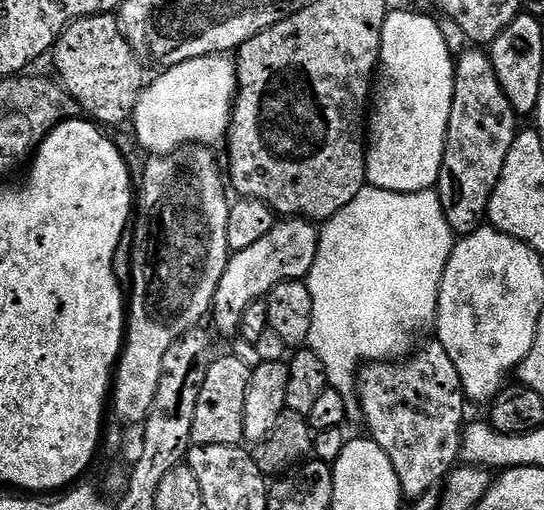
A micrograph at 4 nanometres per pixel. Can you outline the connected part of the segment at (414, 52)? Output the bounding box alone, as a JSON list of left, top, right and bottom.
[364,10,456,192]

